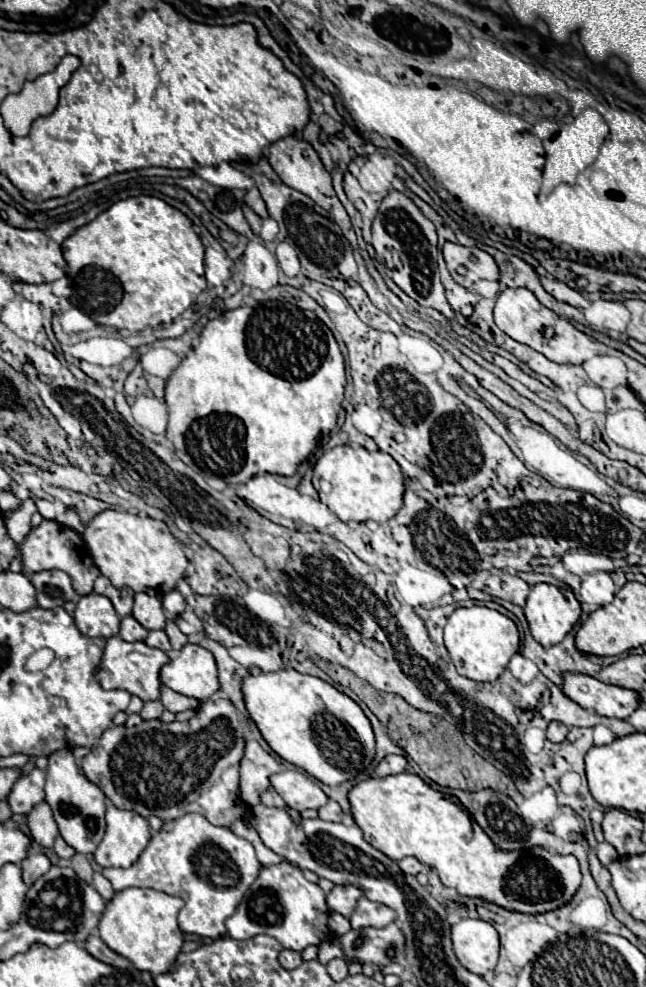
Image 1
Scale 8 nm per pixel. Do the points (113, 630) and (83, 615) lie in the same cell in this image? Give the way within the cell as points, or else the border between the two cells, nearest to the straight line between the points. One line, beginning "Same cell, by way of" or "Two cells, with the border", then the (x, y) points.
Same cell, by way of (109, 619), (97, 617)

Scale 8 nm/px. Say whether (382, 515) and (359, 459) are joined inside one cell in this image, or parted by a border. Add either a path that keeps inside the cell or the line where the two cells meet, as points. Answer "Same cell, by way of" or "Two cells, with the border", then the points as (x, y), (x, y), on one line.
Same cell, by way of (367, 487)

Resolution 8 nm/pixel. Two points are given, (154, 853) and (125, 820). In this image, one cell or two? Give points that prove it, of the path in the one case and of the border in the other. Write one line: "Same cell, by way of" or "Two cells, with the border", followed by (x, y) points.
Two cells, with the border (101, 869), (102, 867), (121, 867), (127, 869), (129, 866), (132, 866), (147, 847), (152, 831)

